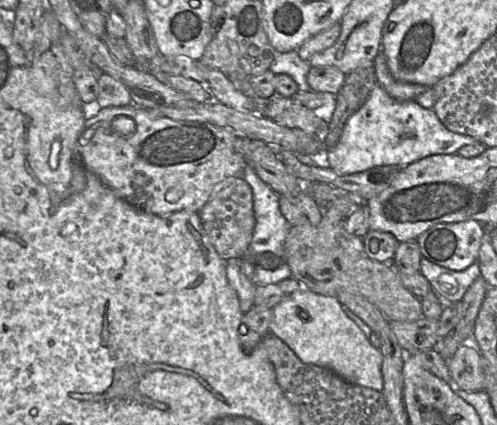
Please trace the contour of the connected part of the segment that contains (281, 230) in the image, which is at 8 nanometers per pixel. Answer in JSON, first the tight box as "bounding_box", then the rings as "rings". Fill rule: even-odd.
{"bounding_box":[240,165,292,285],"rings":[[[249,165],[245,166],[240,175],[252,190],[253,211],[255,216],[253,237],[242,258],[247,260],[254,268],[254,283],[257,285],[278,284],[292,276],[284,248],[285,240],[291,226],[280,211],[280,195],[264,183]]]}

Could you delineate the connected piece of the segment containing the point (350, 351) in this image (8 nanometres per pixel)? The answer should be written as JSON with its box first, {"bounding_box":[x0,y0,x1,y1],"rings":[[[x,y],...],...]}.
{"bounding_box":[269,288,383,391],"rings":[[[304,288],[285,295],[273,308],[269,332],[282,340],[303,363],[328,369],[351,384],[383,391],[382,353],[349,319],[335,296],[324,296]]]}

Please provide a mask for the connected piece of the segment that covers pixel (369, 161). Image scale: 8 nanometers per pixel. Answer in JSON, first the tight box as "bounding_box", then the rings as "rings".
{"bounding_box":[328,84,478,175],"rings":[[[377,84],[362,107],[346,121],[339,142],[328,150],[328,163],[329,168],[339,175],[350,175],[378,166],[404,167],[431,155],[456,154],[461,147],[475,145],[476,143],[478,141],[469,135],[459,134],[447,129],[433,109],[423,108],[414,100],[395,100],[387,94],[380,84]]]}

